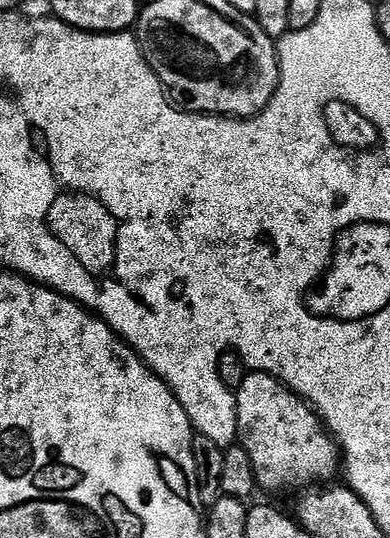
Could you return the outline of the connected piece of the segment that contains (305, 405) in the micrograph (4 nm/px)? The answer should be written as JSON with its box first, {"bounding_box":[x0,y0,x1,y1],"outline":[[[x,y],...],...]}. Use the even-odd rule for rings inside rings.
{"bounding_box":[236,372,340,491],"outline":[[[261,372],[247,373],[244,384],[240,384],[240,388],[236,391],[236,397],[238,399],[238,436],[237,441],[248,452],[248,456],[252,460],[252,468],[256,472],[258,477],[258,485],[264,491],[266,490],[294,490],[297,486],[301,488],[314,488],[319,484],[330,484],[335,481],[334,478],[339,477],[340,474],[340,451],[338,449],[337,442],[334,441],[334,437],[331,436],[329,430],[322,425],[321,418],[314,412],[313,406],[304,398],[299,398],[294,391],[289,390],[285,384],[278,378],[274,378],[270,374],[263,374]]]}

